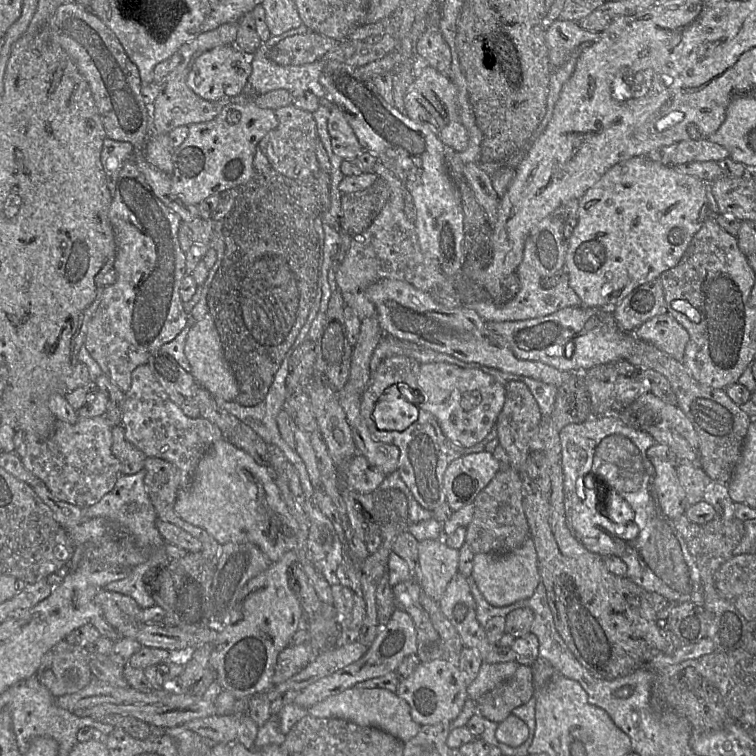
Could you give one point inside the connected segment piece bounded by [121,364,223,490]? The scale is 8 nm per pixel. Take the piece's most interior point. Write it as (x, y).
(152, 423)

